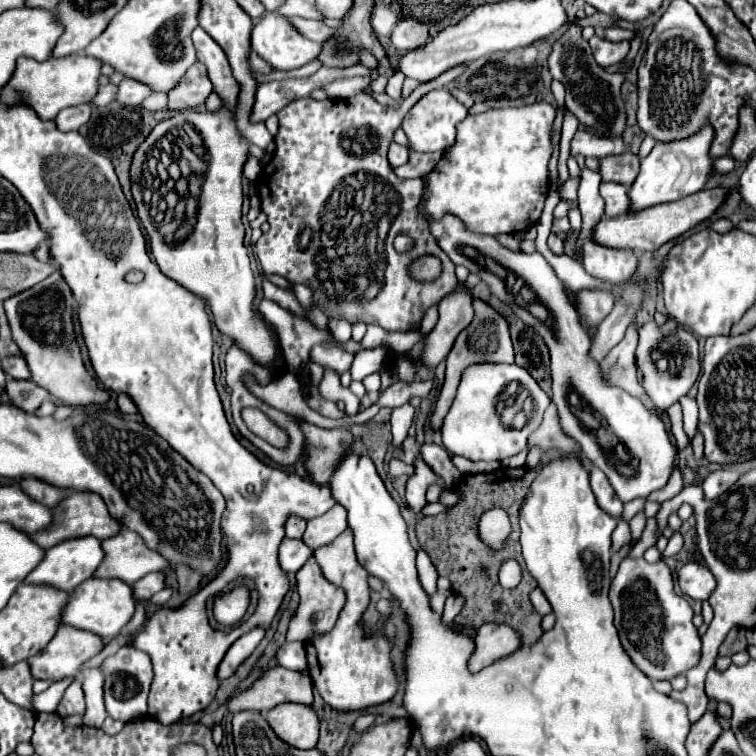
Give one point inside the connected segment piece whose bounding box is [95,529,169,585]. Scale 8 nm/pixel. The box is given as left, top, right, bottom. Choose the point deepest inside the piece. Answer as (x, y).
(128, 558)

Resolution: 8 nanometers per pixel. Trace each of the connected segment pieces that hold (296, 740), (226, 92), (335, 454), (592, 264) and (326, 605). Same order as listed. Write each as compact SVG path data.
M281 703L267 713L267 721L285 743L297 749L313 749L317 745L319 715L311 705Z
M197 27L191 37L193 37L195 51L197 51L197 59L209 71L209 79L213 83L213 89L219 93L219 97L229 107L233 107L237 101L237 95L239 95L239 85L231 75L231 67L227 63L223 49L201 27Z
M311 423L303 425L303 433L307 437L305 467L315 483L325 485L351 449L355 437L349 429L321 429Z
M587 239L583 243L583 267L593 277L621 285L633 275L637 257L631 249L611 249Z
M309 557L309 561L297 571L297 589L299 589L299 609L293 615L289 627L293 627L293 635L287 639L297 639L301 643L305 643L309 637L317 637L323 633L329 633L337 621L337 615L341 611L341 607L345 605L345 593L339 587L333 587L329 581L325 581L315 557Z

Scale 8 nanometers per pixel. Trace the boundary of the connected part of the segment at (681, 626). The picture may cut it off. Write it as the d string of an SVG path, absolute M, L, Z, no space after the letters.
M625 557L611 583L615 625L621 643L635 665L653 681L673 679L693 669L701 659L701 635L693 625L693 609L687 599L675 593L671 569L665 561L647 563L645 559Z

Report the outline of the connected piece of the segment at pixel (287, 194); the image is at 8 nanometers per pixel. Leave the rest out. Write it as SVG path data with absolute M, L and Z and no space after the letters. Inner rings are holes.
M463 63L463 65L455 65L451 69L447 69L445 73L441 73L439 77L427 81L427 83L421 83L409 97L401 97L397 101L395 107L383 107L381 103L377 103L375 99L371 99L369 95L365 93L357 93L353 97L347 97L347 99L325 99L325 101L317 101L313 97L305 97L305 99L297 99L293 103L289 103L287 107L283 107L277 117L279 117L279 133L275 137L275 143L277 143L277 151L273 155L273 159L263 167L263 173L259 177L259 197L261 197L261 209L267 213L267 221L271 225L271 229L259 237L259 241L255 243L255 253L259 257L259 263L263 267L263 273L265 275L281 275L285 279L289 279L291 283L303 283L307 285L313 295L315 295L315 305L325 313L325 315L333 315L337 319L345 319L345 321L351 321L351 323L365 323L365 325L379 325L383 327L385 331L419 331L419 325L421 325L421 319L425 315L425 311L431 307L431 305L437 305L441 301L441 297L445 297L447 293L451 293L453 289L457 289L459 281L455 277L455 265L453 261L449 261L449 257L443 253L443 249L437 245L437 239L429 233L429 225L425 221L421 221L421 217L417 217L417 205L421 201L421 193L423 193L423 181L421 179L399 179L395 173L393 173L393 167L389 165L387 161L387 147L393 139L393 131L401 125L405 113L413 107L413 103L419 101L421 95L433 91L433 89L439 89L455 79L459 79L465 71L467 71L469 63ZM397 235L407 235L413 239L413 249L407 251L407 253L397 253L395 247L393 247L393 239ZM425 253L433 253L437 255L441 261L443 261L443 273L437 281L433 283L417 283L415 279L411 279L407 275L407 265L415 259L415 257L421 257Z

